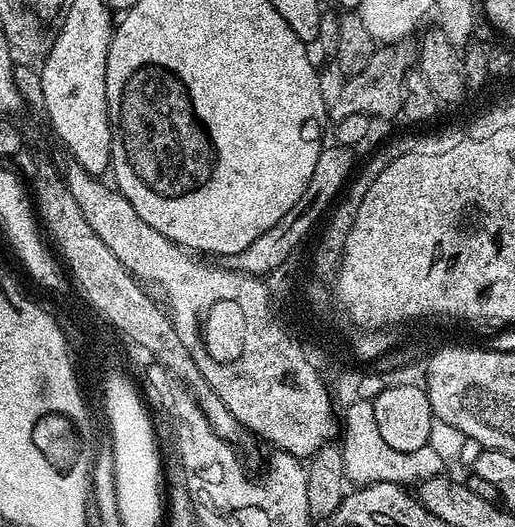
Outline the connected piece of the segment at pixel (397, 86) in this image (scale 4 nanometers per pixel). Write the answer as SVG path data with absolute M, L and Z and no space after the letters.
M403 40L393 44L382 44L372 60L364 67L364 72L346 78L338 99L332 102L332 114L335 119L353 114L366 114L372 120L390 118L402 114L402 96L406 88L406 75L411 73L416 62L416 46L413 41Z

